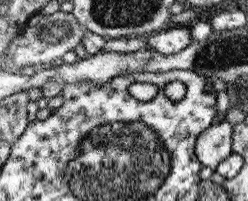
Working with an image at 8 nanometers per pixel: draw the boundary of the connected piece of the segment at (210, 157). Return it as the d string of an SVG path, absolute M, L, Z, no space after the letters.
M227 120L210 125L196 139L196 154L202 167L215 169L232 151L232 127Z

